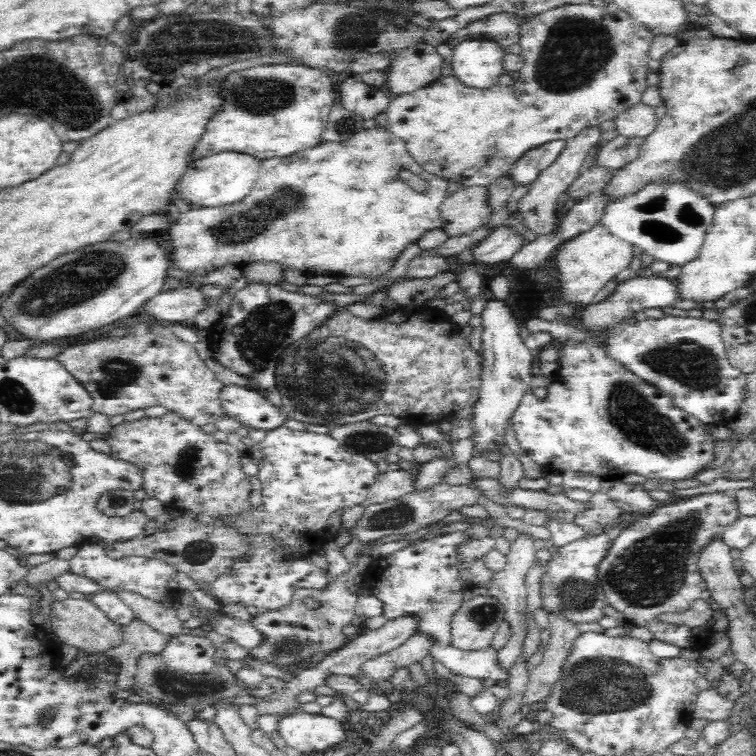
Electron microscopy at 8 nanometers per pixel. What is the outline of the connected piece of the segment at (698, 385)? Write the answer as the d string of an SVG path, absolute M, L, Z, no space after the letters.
M559 316L556 320L544 320L534 317L525 323L526 329L531 333L548 332L552 339L561 344L574 341L576 343L600 343L600 349L610 360L625 366L640 380L655 386L658 390L667 394L672 404L677 409L683 410L690 417L694 417L704 425L722 425L732 420L738 413L747 397L747 379L744 373L731 366L727 360L718 320L706 320L706 318L686 318L686 316L664 316L664 318L641 319L636 324L626 324L626 321L614 323L608 328L588 328L580 316L564 318Z

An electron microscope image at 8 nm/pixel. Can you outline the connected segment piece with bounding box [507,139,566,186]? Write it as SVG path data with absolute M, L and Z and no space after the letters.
M556 139L547 142L534 150L528 150L520 160L507 172L516 179L516 184L528 186L536 180L536 177L560 156L566 141Z

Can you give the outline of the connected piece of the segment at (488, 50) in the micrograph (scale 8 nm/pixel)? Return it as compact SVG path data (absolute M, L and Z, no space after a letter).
M474 35L456 43L452 49L453 74L466 86L489 89L506 72L503 65L506 54L495 39Z

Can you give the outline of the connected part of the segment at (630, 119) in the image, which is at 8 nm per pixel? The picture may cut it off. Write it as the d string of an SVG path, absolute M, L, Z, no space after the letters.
M638 103L614 120L620 135L646 138L657 126L656 110L648 104Z

